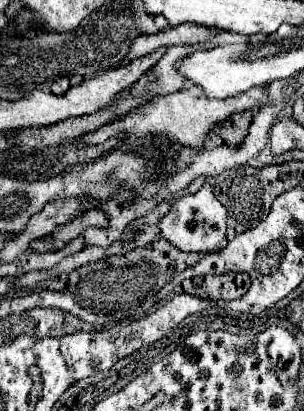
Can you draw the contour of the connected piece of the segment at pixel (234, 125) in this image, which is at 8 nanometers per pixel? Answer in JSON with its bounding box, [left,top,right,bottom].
[218,112,252,148]

